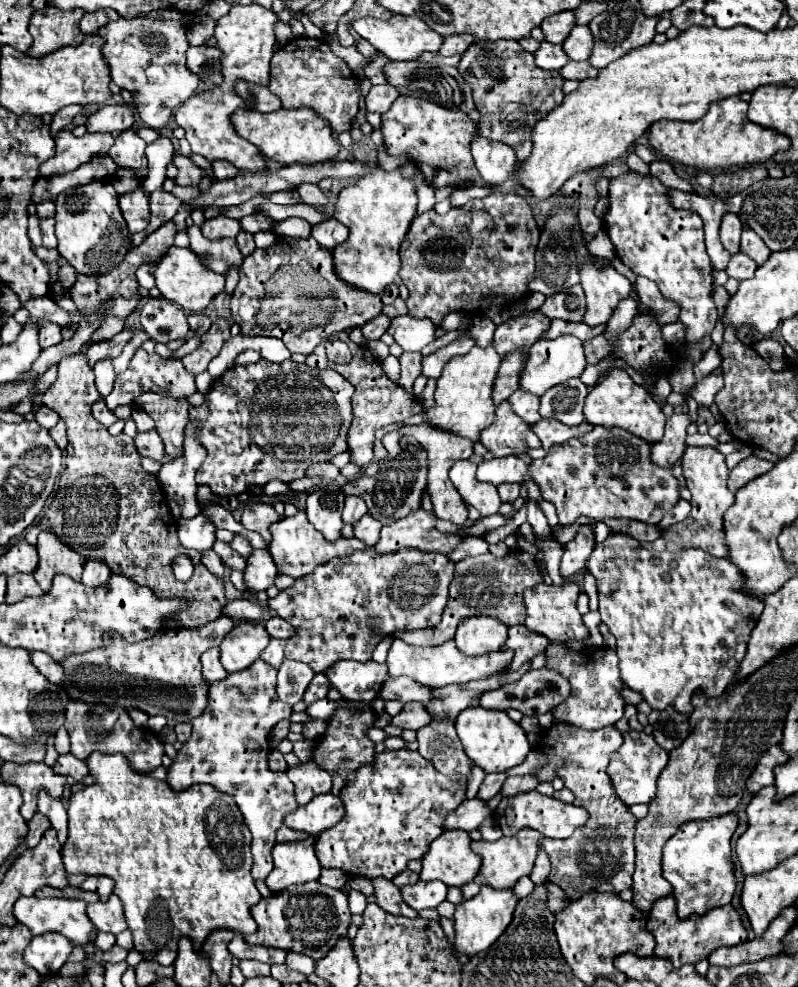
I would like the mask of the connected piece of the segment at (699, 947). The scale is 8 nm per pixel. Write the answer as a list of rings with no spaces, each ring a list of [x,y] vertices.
[[[666,896],[654,902],[650,910],[648,930],[656,936],[654,954],[660,958],[668,958],[674,964],[674,968],[680,968],[682,964],[696,964],[700,960],[706,960],[716,948],[736,946],[748,940],[748,932],[742,926],[740,912],[734,910],[732,904],[714,908],[706,916],[690,915],[685,919],[680,919],[676,914],[674,896]]]

